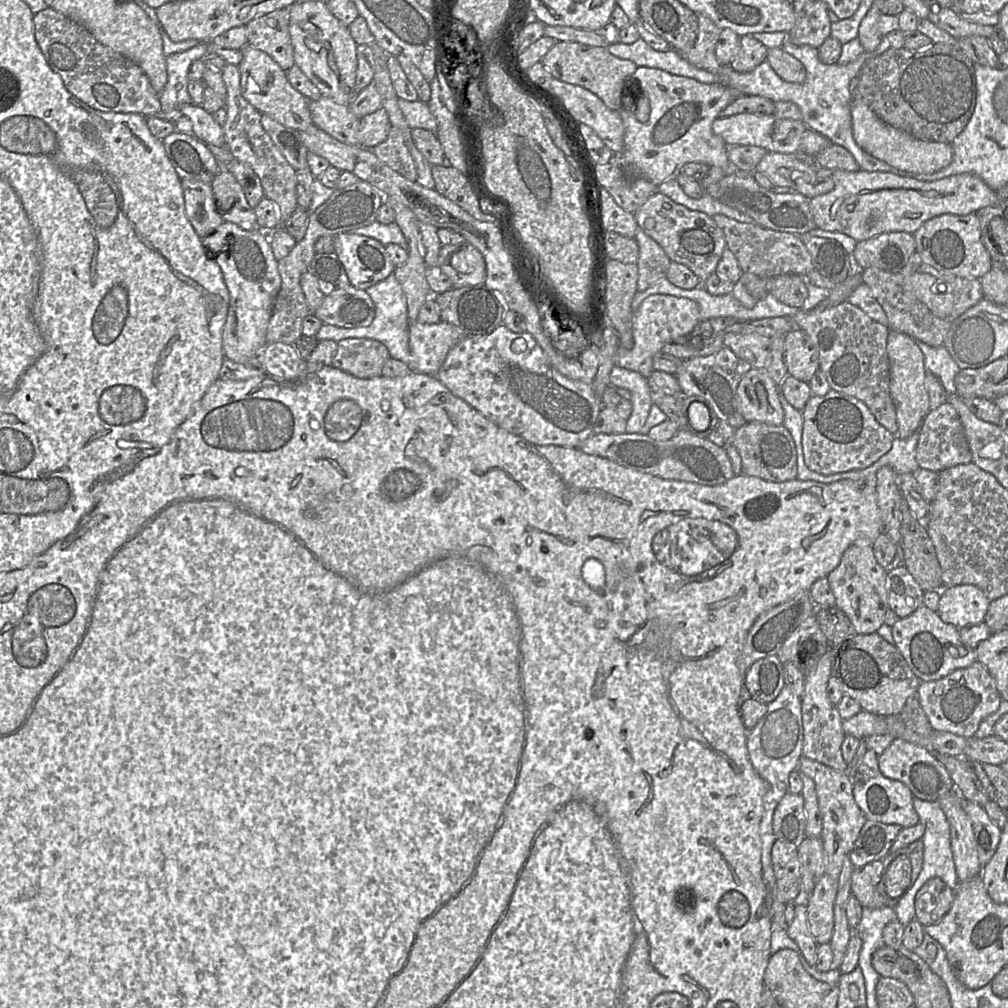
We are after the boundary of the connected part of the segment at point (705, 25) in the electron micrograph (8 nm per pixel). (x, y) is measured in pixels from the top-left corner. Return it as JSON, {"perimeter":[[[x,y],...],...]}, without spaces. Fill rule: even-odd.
{"perimeter":[[[697,14],[697,16],[698,33],[696,41],[688,52],[681,55],[697,68],[717,73],[722,65],[715,56],[715,47],[722,30],[707,16],[702,14]]]}

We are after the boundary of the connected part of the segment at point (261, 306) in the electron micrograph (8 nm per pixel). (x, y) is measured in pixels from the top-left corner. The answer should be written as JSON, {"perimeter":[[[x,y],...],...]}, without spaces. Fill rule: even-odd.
{"perimeter":[[[223,222],[201,240],[207,253],[220,267],[229,291],[229,309],[222,330],[224,355],[235,362],[257,357],[268,343],[267,328],[281,288],[278,261],[269,239],[265,232],[248,231],[234,223]]]}

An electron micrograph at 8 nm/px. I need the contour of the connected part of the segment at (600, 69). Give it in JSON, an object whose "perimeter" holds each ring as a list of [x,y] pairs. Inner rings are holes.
{"perimeter":[[[568,41],[556,42],[540,62],[554,79],[589,90],[614,111],[620,111],[623,89],[638,68],[634,62],[612,55],[607,48]]]}

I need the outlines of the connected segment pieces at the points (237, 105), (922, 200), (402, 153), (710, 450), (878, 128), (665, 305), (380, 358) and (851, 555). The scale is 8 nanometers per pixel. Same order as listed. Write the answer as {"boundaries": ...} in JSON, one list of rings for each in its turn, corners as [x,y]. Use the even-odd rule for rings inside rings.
{"boundaries":[[[[227,64],[221,71],[226,87],[226,121],[222,126],[225,146],[234,159],[248,164],[258,176],[264,196],[273,201],[279,211],[280,228],[298,207],[296,170],[280,153],[261,124],[262,113],[242,95],[238,65]]],[[[831,169],[834,188],[809,200],[816,227],[864,241],[882,233],[915,233],[926,221],[942,215],[967,215],[1001,201],[981,178],[962,173],[936,181],[920,181],[891,172],[849,172]]],[[[391,127],[385,141],[373,147],[376,157],[409,181],[416,182],[417,169],[402,133]]],[[[679,429],[666,441],[654,440],[648,434],[641,433],[592,434],[580,445],[580,449],[587,454],[606,457],[624,467],[668,480],[716,486],[735,476],[723,447],[685,429]]],[[[853,99],[851,106],[852,130],[855,142],[865,152],[902,171],[934,173],[948,166],[953,158],[949,143],[917,139],[883,122],[866,104]]],[[[666,294],[647,297],[633,314],[633,346],[631,349],[619,348],[616,354],[616,365],[639,372],[648,378],[654,371],[654,356],[661,353],[666,343],[690,333],[699,321],[699,306],[691,299]]],[[[350,338],[337,342],[331,366],[354,377],[367,379],[381,376],[382,368],[389,358],[388,349],[381,342]]],[[[853,544],[845,550],[839,565],[827,575],[835,606],[847,615],[857,635],[875,633],[884,624],[889,609],[887,573],[877,562],[872,545]]]]}

